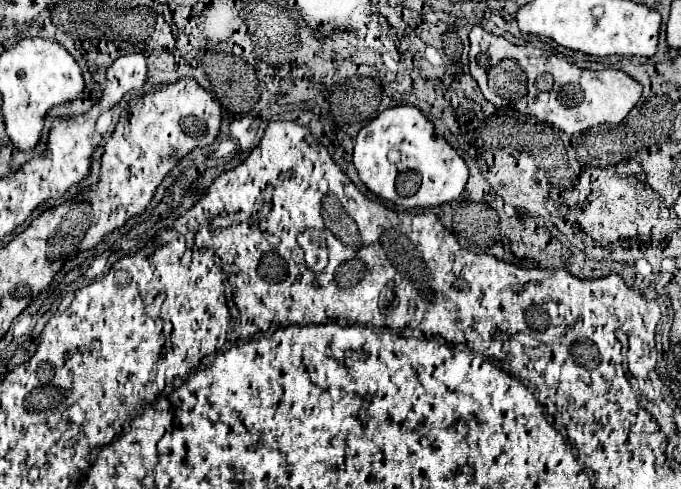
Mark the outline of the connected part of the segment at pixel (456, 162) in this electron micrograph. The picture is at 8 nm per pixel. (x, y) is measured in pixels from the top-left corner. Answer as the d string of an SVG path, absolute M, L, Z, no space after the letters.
M414 106L388 108L366 124L354 140L352 162L372 194L404 210L434 208L452 202L462 194L468 182L466 162L446 140L436 138L434 124Z

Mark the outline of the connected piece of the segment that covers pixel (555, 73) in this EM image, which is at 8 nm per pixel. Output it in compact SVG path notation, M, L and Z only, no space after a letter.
M480 26L470 32L470 74L484 98L498 110L534 116L540 122L558 126L566 134L604 122L622 122L642 94L642 86L620 70L582 70L558 56L544 54L540 48L514 46Z

